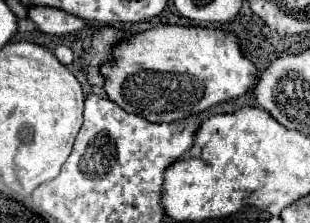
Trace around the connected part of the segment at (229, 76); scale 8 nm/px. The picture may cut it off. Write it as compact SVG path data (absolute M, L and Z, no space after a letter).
M157 26L121 42L113 52L115 62L105 64L105 68L101 70L105 72L107 96L127 112L143 116L149 122L175 122L197 116L213 104L221 104L251 92L257 84L257 68L249 58L245 58L237 34L225 32L221 28Z

